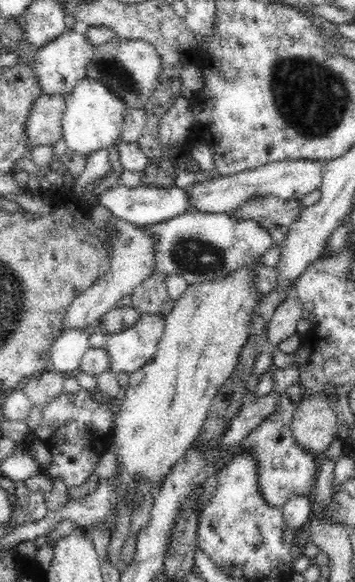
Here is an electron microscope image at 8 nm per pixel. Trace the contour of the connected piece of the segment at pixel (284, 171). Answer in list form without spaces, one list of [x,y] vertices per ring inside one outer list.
[[[320,160],[274,161],[230,176],[213,174],[213,180],[194,184],[186,188],[185,192],[191,196],[192,211],[211,214],[230,214],[257,196],[276,196],[282,201],[293,199],[299,202],[322,186],[324,164]]]

